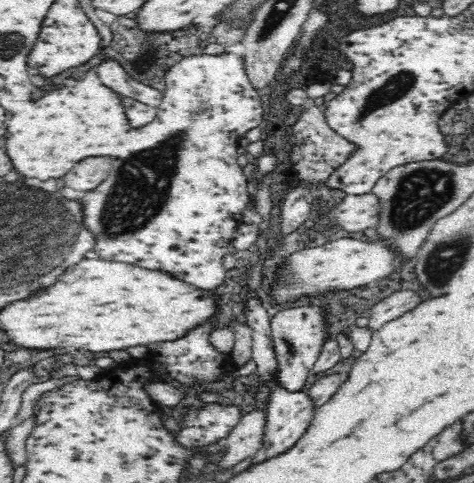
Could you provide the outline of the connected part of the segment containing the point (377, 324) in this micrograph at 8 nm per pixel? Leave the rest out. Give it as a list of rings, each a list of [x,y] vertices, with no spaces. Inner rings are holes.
[[[402,289],[393,292],[371,308],[367,328],[371,328],[372,332],[380,330],[387,322],[402,316],[404,312],[412,310],[414,306],[418,306],[420,300],[422,300],[422,296],[418,296],[414,290]]]

